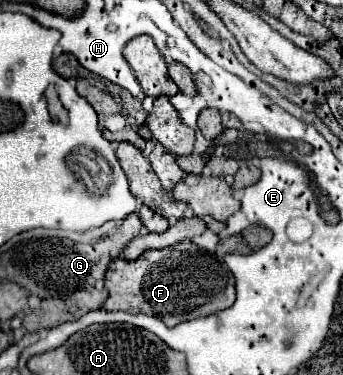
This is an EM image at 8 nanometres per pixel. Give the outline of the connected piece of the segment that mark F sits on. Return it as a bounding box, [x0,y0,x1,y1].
[104,241,236,327]

